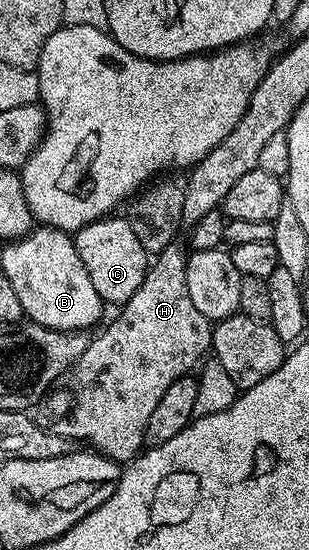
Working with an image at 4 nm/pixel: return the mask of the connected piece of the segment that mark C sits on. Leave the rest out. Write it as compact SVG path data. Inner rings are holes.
M116 217L99 218L97 222L86 224L74 234L78 256L82 256L82 264L86 264L86 273L105 304L128 302L130 296L134 296L134 292L142 288L142 280L150 265L149 252L142 248L142 240L134 236L134 228L130 228L127 217Z

